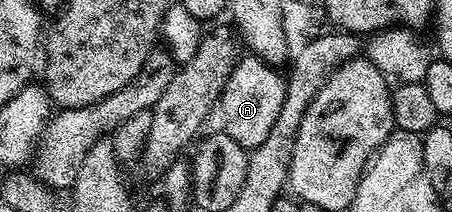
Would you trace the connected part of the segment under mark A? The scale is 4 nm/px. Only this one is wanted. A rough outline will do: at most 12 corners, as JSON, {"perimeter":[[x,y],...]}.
{"perimeter":[[253,54],[221,94],[221,127],[240,147],[268,138],[286,81]]}

